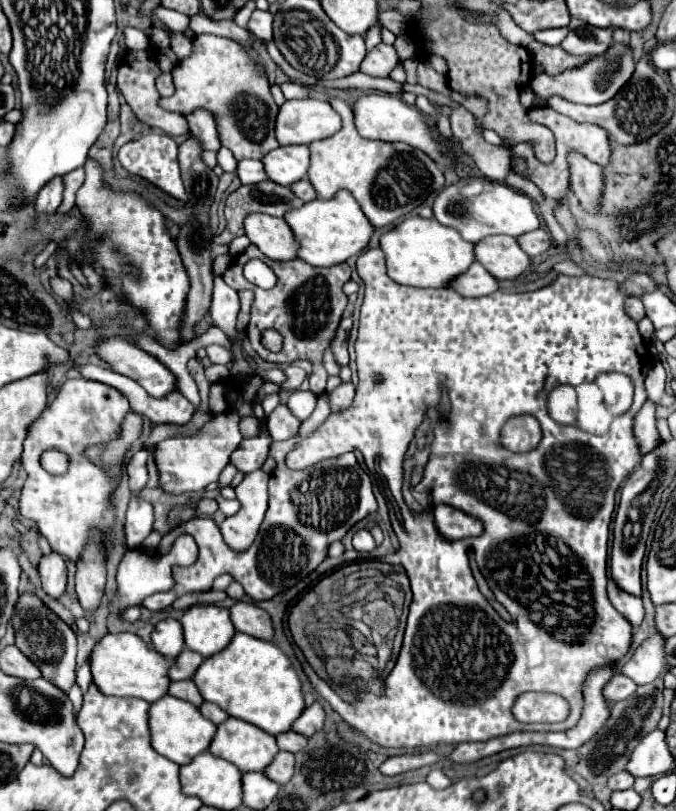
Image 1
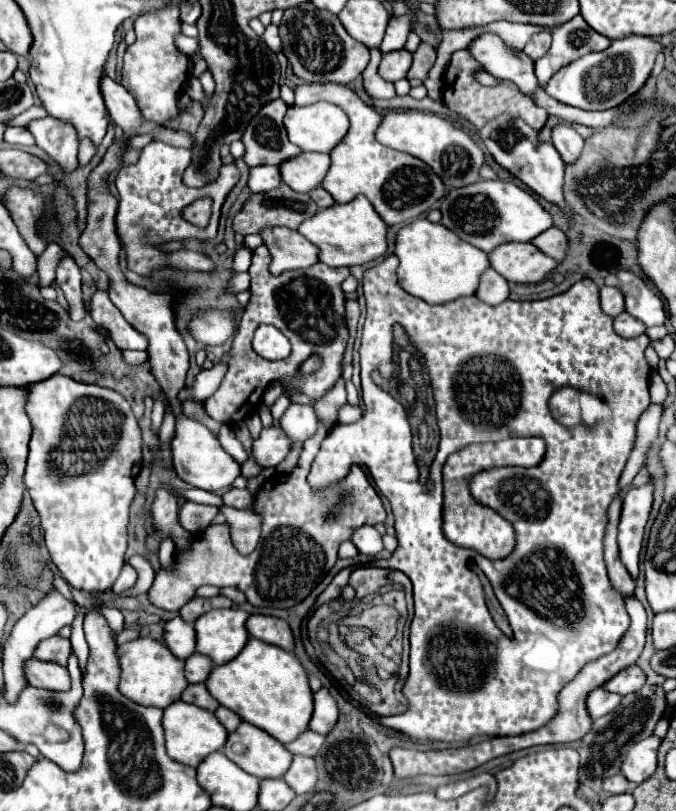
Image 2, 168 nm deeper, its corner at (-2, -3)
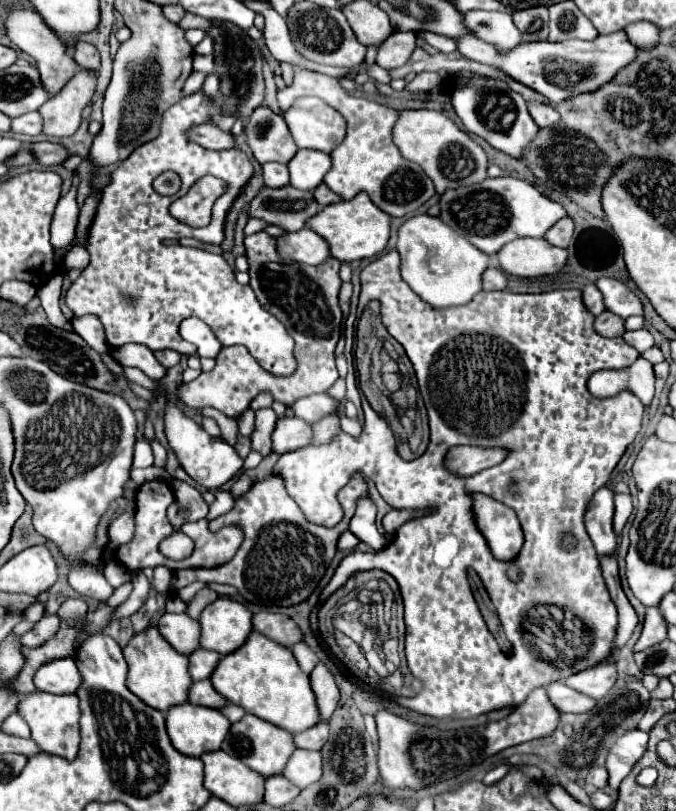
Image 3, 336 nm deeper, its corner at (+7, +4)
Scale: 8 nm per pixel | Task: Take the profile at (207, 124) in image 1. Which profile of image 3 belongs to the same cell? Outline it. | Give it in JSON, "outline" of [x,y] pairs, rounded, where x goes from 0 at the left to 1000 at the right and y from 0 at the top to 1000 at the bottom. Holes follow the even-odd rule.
{"outline":[[[290,68],[290,70],[287,70],[287,88],[314,90],[314,88],[317,88],[317,70],[314,70],[314,68],[305,68],[305,70]]]}

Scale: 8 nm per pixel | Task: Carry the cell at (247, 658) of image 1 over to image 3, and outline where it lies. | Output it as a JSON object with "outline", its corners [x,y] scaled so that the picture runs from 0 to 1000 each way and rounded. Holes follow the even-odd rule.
{"outline":[[[373,778],[352,803],[322,815],[322,822],[311,832],[311,842],[334,864],[355,869],[364,879],[382,882],[420,901],[441,904],[470,891],[470,874],[456,832],[444,827],[426,798],[411,795],[382,778]]]}

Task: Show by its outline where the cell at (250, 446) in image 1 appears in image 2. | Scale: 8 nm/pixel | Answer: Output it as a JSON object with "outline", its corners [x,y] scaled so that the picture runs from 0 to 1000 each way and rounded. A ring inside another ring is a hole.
{"outline":[[[407,523],[401,528],[389,528],[386,538],[374,545],[374,562],[383,572],[392,577],[407,577],[413,570],[422,567],[422,562],[430,555],[430,543],[422,538],[422,533]]]}

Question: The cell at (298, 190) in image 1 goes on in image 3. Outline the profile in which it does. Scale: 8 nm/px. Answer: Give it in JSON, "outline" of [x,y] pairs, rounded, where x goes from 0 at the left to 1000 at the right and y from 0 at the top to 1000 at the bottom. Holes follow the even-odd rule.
{"outline":[[[473,226],[464,236],[464,245],[470,245],[470,250],[479,255],[479,253],[488,253],[488,250],[497,250],[497,248],[503,248],[503,243],[497,240],[497,238],[491,238],[479,226]]]}

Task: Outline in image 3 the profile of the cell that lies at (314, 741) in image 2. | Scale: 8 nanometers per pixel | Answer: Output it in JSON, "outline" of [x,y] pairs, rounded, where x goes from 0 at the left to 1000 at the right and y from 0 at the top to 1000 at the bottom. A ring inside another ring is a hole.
{"outline":[[[470,891],[470,894],[464,894],[464,896],[435,906],[438,921],[444,921],[444,924],[462,924],[462,926],[476,924],[482,911],[485,911],[485,891]]]}

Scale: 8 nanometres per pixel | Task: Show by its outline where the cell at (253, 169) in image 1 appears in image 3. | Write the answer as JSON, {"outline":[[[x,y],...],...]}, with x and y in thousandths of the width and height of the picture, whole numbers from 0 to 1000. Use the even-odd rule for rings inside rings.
{"outline":[[[391,201],[388,203],[388,221],[393,231],[420,231],[426,228],[426,206],[417,201]]]}

